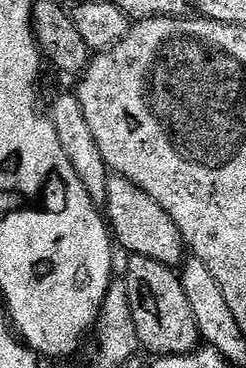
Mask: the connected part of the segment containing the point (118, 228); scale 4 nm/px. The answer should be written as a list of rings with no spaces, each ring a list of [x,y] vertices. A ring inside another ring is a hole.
[[[114,173],[108,174],[105,193],[103,194],[107,211],[105,207],[105,219],[109,224],[110,234],[114,242],[119,243],[131,255],[140,255],[149,257],[153,261],[161,261],[161,265],[175,269],[184,262],[185,244],[173,217],[145,193],[133,181],[129,181],[123,175]]]

